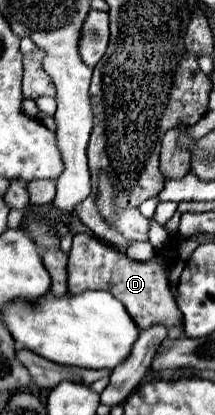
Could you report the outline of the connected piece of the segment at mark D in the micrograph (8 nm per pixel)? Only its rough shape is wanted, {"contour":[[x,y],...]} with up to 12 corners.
{"contour":[[75,234],[69,294],[105,290],[135,324],[179,324],[169,252],[127,258]]}

